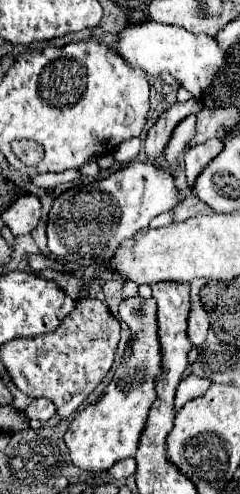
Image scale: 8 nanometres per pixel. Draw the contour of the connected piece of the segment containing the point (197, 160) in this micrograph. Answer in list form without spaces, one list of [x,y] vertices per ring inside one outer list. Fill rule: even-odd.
[[[210,139],[210,141],[196,145],[184,153],[188,183],[194,183],[194,179],[198,177],[198,171],[202,171],[202,167],[206,167],[206,163],[210,163],[210,159],[214,159],[222,151],[222,147],[224,145],[220,139]]]

